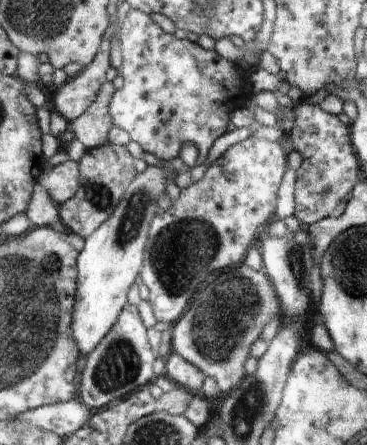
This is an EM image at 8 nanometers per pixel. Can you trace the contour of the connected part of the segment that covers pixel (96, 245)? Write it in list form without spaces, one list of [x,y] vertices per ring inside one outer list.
[[[148,166],[143,173],[138,173],[137,178],[132,181],[124,193],[124,198],[117,205],[115,212],[92,234],[84,239],[84,249],[81,249],[77,257],[77,288],[73,307],[73,321],[77,319],[75,347],[81,349],[81,357],[89,357],[89,353],[99,345],[101,339],[111,331],[111,327],[118,321],[125,305],[129,304],[129,293],[133,293],[133,285],[141,283],[141,265],[143,265],[143,251],[147,242],[147,233],[151,219],[160,211],[159,201],[166,195],[165,185],[167,179],[173,183],[175,175],[169,175],[167,169],[157,166]]]

